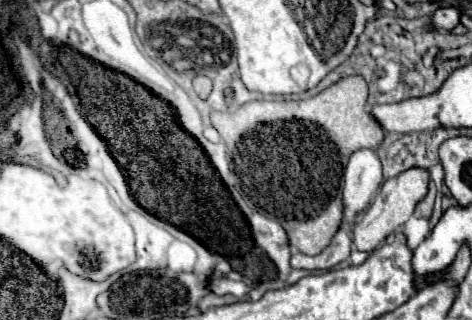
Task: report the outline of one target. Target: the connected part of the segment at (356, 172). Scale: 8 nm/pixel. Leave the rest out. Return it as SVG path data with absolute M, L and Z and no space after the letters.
M358 150L344 172L344 222L354 224L356 214L370 204L382 184L382 164L376 150Z

